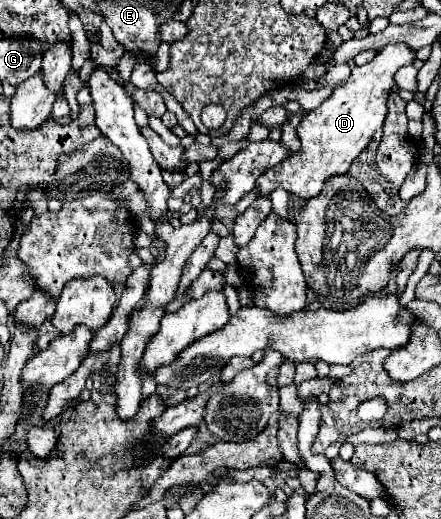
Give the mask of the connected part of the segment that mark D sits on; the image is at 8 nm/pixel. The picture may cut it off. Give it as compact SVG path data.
M398 43L386 45L370 63L352 69L352 75L342 85L338 85L318 109L302 117L296 129L298 139L302 143L300 153L264 171L256 179L254 191L262 197L270 197L274 189L282 187L300 199L312 199L322 191L324 183L330 177L344 175L386 119L386 99L394 85L394 73L404 65L412 65L414 59L416 51L412 51L404 43Z

